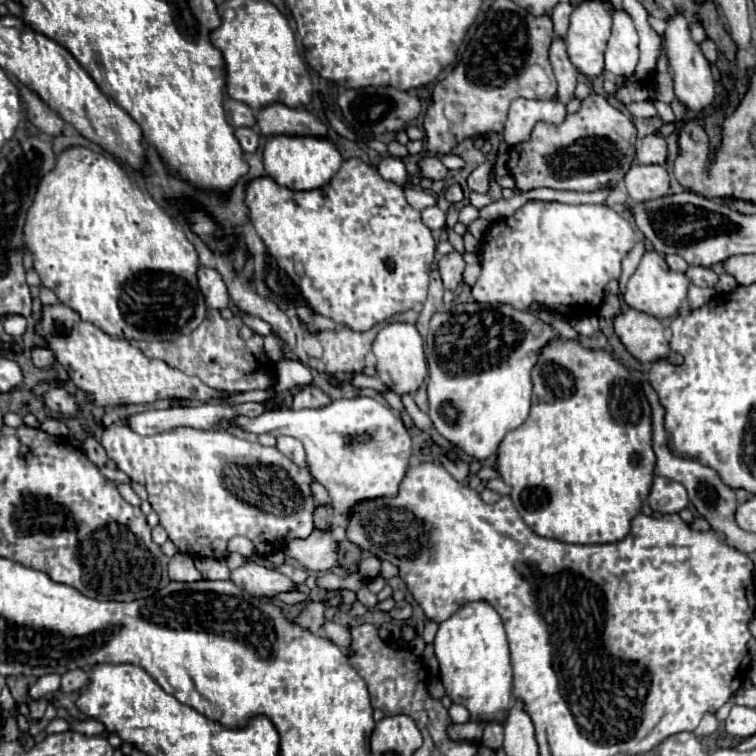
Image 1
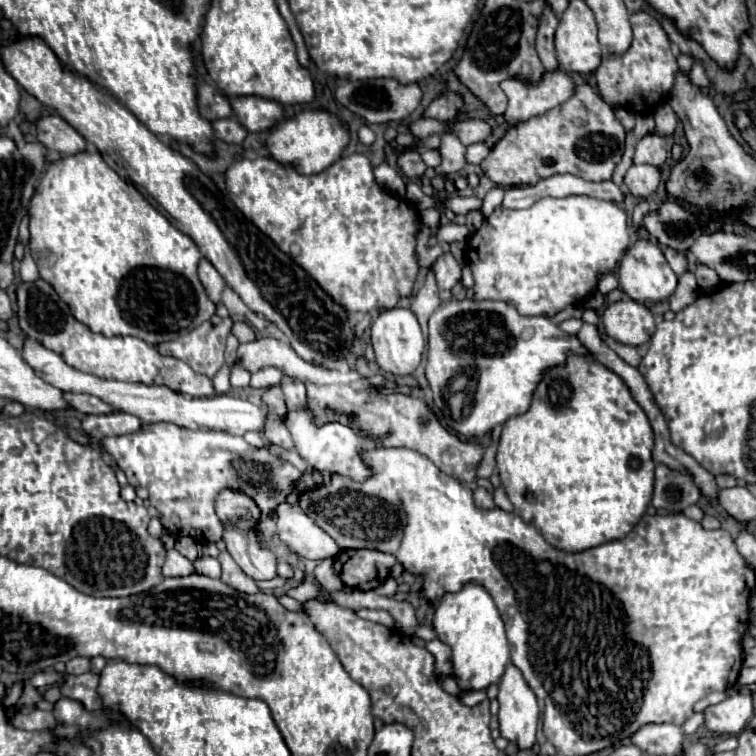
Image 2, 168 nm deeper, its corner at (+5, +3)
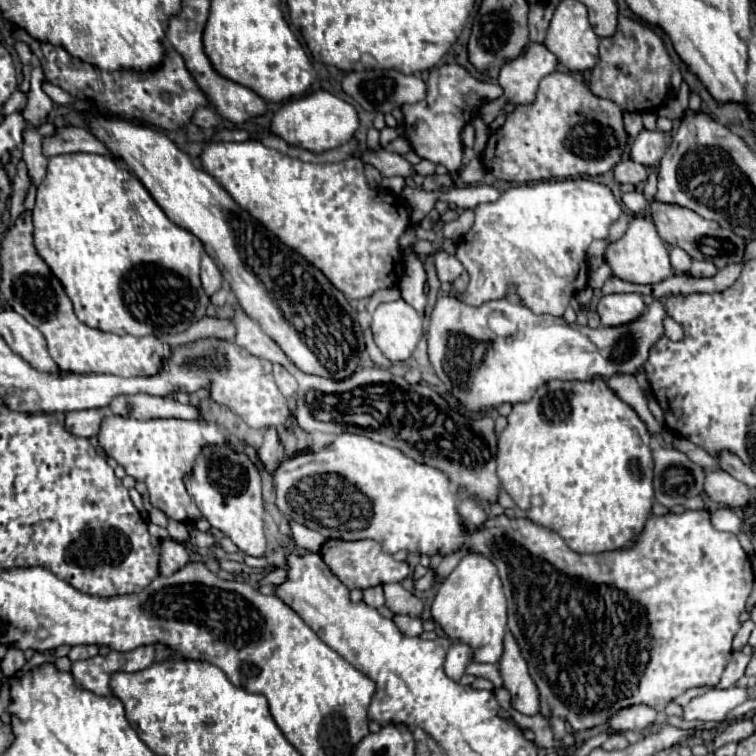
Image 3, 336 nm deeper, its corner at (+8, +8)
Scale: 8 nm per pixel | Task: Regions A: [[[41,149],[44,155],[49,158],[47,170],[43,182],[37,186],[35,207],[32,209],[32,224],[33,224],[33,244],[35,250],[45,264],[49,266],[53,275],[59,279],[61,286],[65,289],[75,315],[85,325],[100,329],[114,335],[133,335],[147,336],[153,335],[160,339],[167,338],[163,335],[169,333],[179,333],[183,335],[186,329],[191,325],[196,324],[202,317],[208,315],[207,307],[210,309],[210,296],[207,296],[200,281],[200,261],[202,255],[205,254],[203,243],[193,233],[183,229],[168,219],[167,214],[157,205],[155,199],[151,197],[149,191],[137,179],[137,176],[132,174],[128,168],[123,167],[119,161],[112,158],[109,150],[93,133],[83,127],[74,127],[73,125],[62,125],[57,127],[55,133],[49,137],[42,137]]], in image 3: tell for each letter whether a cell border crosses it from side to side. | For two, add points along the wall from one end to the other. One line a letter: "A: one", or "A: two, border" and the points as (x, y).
A: two, border (111, 157), (100, 153), (77, 151), (55, 154), (49, 158)

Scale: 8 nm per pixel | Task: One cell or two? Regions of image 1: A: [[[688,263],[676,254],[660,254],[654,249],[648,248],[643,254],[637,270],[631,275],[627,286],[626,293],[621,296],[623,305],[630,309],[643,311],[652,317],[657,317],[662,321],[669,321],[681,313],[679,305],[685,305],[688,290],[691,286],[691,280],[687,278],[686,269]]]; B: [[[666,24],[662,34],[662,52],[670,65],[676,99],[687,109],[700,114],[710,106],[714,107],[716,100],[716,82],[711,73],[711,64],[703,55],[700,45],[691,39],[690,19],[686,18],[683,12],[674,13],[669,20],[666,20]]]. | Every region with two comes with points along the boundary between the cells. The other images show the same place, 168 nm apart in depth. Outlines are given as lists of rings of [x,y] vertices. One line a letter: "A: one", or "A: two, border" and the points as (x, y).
A: two, border (664, 254), (663, 258), (672, 270), (684, 273)
B: one

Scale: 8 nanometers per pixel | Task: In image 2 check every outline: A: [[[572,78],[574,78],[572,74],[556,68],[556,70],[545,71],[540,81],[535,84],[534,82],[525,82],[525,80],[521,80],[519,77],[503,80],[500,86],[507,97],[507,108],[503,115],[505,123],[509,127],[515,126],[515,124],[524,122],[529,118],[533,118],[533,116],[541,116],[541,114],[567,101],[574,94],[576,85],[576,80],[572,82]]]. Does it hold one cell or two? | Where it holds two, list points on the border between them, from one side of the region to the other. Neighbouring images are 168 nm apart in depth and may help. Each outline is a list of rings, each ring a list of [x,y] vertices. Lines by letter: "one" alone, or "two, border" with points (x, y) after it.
A: one

